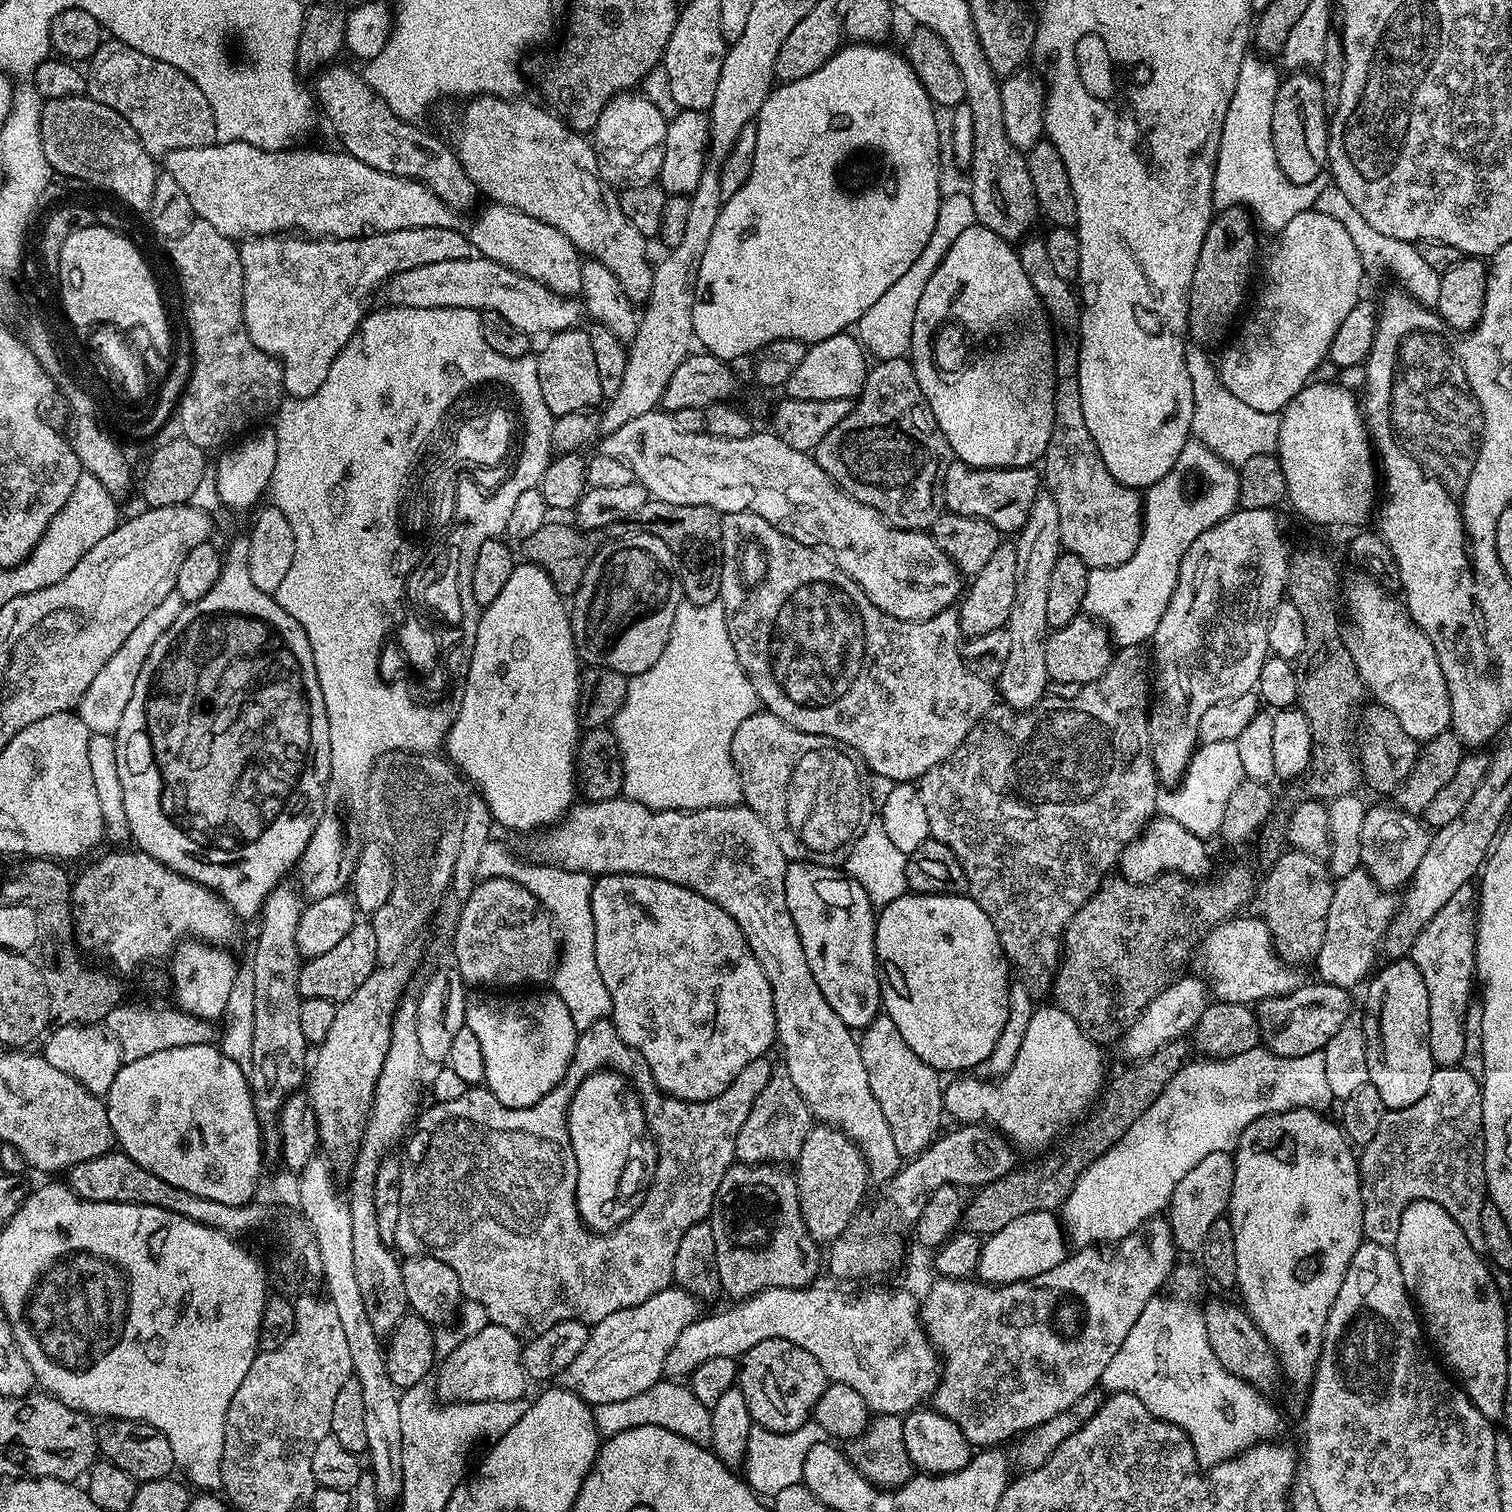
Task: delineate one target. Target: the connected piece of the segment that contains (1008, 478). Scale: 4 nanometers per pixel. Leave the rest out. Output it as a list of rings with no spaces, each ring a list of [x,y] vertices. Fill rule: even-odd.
[[[953,459],[944,479],[944,507],[954,514],[979,516],[990,522],[1000,533],[1019,533],[1030,518],[1030,506],[1042,495],[1042,476],[1035,467],[1027,468],[971,468]]]

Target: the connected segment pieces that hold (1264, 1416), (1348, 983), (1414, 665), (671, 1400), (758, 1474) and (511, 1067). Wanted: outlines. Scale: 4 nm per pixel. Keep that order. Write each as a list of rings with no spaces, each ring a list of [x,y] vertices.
[[[1157,1294],[1146,1302],[1146,1310],[1142,1310],[1142,1314],[1138,1314],[1138,1322],[1130,1326],[1126,1342],[1122,1342],[1122,1346],[1118,1346],[1118,1354],[1110,1358],[1110,1366],[1106,1366],[1099,1387],[1108,1394],[1133,1392],[1150,1414],[1178,1426],[1188,1435],[1191,1451],[1204,1466],[1208,1456],[1214,1456],[1214,1464],[1220,1464],[1226,1460],[1226,1452],[1235,1458],[1247,1448],[1271,1441],[1273,1438],[1268,1434],[1269,1397],[1256,1391],[1242,1378],[1230,1374],[1230,1370],[1214,1358],[1214,1350],[1210,1350],[1210,1342],[1206,1338],[1203,1311],[1192,1305],[1195,1303],[1164,1295]]]
[[[1363,867],[1355,868],[1335,881],[1330,914],[1326,914],[1326,934],[1322,938],[1320,953],[1314,957],[1314,965],[1320,971],[1319,979],[1323,983],[1352,990],[1364,975],[1367,977],[1373,971],[1376,948],[1378,952],[1383,945],[1388,924],[1398,907],[1397,897],[1392,896],[1395,895],[1391,891],[1379,888]]]
[[[1356,574],[1345,588],[1343,585],[1344,641],[1365,689],[1392,711],[1410,738],[1432,740],[1449,731],[1452,723],[1446,678],[1442,678],[1442,666],[1438,666],[1430,638],[1412,621],[1403,599],[1395,600],[1380,584],[1371,575]]]
[[[662,1378],[650,1390],[634,1394],[634,1398],[622,1398],[620,1402],[602,1402],[592,1409],[592,1417],[601,1437],[622,1434],[622,1430],[634,1430],[638,1426],[662,1426],[682,1438],[705,1446],[712,1443],[712,1410],[698,1402],[687,1383],[672,1378]]]
[[[814,1422],[802,1425],[793,1432],[771,1432],[765,1428],[754,1426],[750,1430],[746,1458],[742,1465],[743,1479],[761,1498],[775,1498],[778,1490],[786,1490],[786,1486],[801,1483],[804,1478],[806,1454],[814,1446],[825,1443],[829,1439],[826,1430]]]
[[[476,990],[465,999],[464,1002],[464,1022],[478,1038],[478,1042],[482,1046],[482,1062],[484,1063],[484,1084],[489,1092],[494,1094],[494,1098],[498,1098],[498,1102],[502,1102],[502,1106],[507,1108],[529,1108],[534,1106],[546,1094],[550,1094],[550,1090],[554,1090],[567,1077],[568,1068],[572,1065],[572,1055],[574,1054],[574,1046],[578,1030],[574,1026],[574,1018],[570,1018],[570,1010],[566,1006],[566,1002],[554,990],[536,990],[533,996],[520,996],[524,994],[493,994],[488,990]]]

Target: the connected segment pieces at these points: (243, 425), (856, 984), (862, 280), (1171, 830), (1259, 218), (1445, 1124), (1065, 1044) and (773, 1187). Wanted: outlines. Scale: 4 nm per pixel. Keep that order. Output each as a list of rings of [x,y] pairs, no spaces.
[[[197,218],[186,234],[175,236],[167,247],[173,266],[180,271],[180,288],[184,291],[184,304],[188,307],[186,323],[192,335],[192,372],[178,405],[179,435],[199,448],[219,449],[233,438],[247,433],[255,420],[271,417],[279,409],[286,396],[284,368],[279,360],[258,350],[244,325],[244,267],[237,241],[214,230],[210,222]]]
[[[804,860],[789,863],[784,885],[790,918],[794,918],[810,974],[818,982],[822,998],[830,1002],[830,1010],[842,1018],[846,1027],[864,1029],[882,1008],[876,967],[877,913],[866,890],[835,867],[807,864]]]
[[[876,42],[849,43],[847,46],[841,47],[839,52],[835,52],[821,68],[814,70],[814,74],[806,74],[806,78],[798,78],[789,84],[781,83],[779,86],[773,87],[772,93],[766,98],[766,102],[762,102],[762,110],[754,121],[756,125],[754,166],[744,185],[733,196],[727,197],[721,203],[718,222],[714,225],[714,234],[710,234],[706,254],[702,254],[702,266],[698,266],[698,282],[696,283],[694,310],[692,311],[692,331],[698,344],[700,344],[699,347],[703,351],[709,352],[711,356],[717,356],[719,360],[725,362],[733,362],[732,360],[738,359],[739,356],[751,357],[762,346],[766,346],[778,338],[794,338],[811,346],[839,332],[849,331],[862,318],[862,314],[866,314],[866,310],[870,310],[870,306],[874,306],[874,302],[878,302],[878,298],[882,298],[882,294],[886,294],[886,290],[890,290],[890,286],[894,286],[894,282],[898,282],[898,278],[902,278],[902,274],[906,274],[906,270],[910,270],[910,262],[914,262],[914,258],[918,258],[918,254],[922,254],[922,246],[926,246],[930,234],[934,234],[934,222],[938,220],[938,210],[942,199],[942,191],[940,192],[940,128],[936,125],[937,109],[926,94],[918,74],[914,74],[914,70],[908,64],[907,55],[900,53],[899,56],[898,53],[891,52],[888,48],[880,47],[884,46]]]
[[[1157,815],[1144,825],[1143,831],[1135,840],[1125,844],[1122,868],[1124,864],[1123,871],[1127,879],[1137,882],[1150,880],[1162,872],[1179,872],[1180,875],[1189,878],[1204,878],[1213,871],[1212,860],[1208,857],[1208,848],[1204,844],[1207,843],[1201,837],[1190,834],[1186,826],[1178,826],[1178,822]]]
[[[1248,54],[1240,64],[1238,84],[1234,86],[1234,94],[1230,98],[1230,106],[1222,122],[1214,170],[1212,203],[1217,209],[1243,206],[1248,209],[1261,229],[1269,228],[1269,233],[1275,234],[1286,226],[1286,222],[1290,222],[1290,218],[1294,218],[1294,214],[1309,211],[1315,205],[1312,203],[1315,202],[1316,196],[1311,192],[1313,189],[1309,185],[1295,184],[1286,179],[1276,161],[1272,141],[1272,119],[1274,118],[1274,98],[1280,89],[1282,76],[1281,73],[1276,73],[1275,63],[1267,64],[1264,60],[1267,59],[1263,55]]]
[[[1462,1066],[1433,1067],[1430,1090],[1414,1106],[1385,1111],[1378,1134],[1363,1145],[1358,1156],[1362,1190],[1362,1226],[1369,1244],[1392,1248],[1398,1222],[1415,1200],[1438,1202],[1466,1234],[1470,1246],[1483,1254],[1482,1206],[1488,1200],[1484,1169],[1481,1081]]]
[[[1048,1002],[1045,1008],[1036,1006],[1030,1024],[1026,1027],[1026,1034],[1023,1035],[1022,1046],[1019,1047],[1017,1058],[1014,1059],[1009,1072],[988,1082],[992,1084],[983,1084],[980,1080],[953,1079],[956,1081],[949,1088],[947,1085],[943,1089],[944,1112],[952,1115],[961,1125],[991,1126],[1007,1137],[1017,1149],[1029,1148],[1030,1151],[1039,1153],[1051,1145],[1048,1143],[1052,1139],[1055,1141],[1077,1122],[1083,1121],[1093,1105],[1099,1101],[1106,1087],[1104,1056],[1100,1051],[1102,1051],[1101,1045],[1091,1040],[1078,1026],[1078,1022],[1074,1022],[1074,1018],[1066,1014],[1066,1010],[1056,1007],[1052,1002]]]
[[[733,1162],[718,1186],[718,1199],[712,1205],[710,1217],[716,1247],[716,1273],[721,1289],[729,1292],[733,1301],[739,1302],[767,1288],[806,1288],[817,1283],[820,1268],[822,1272],[822,1252],[816,1249],[818,1242],[810,1230],[806,1230],[796,1177],[784,1168],[787,1167]]]

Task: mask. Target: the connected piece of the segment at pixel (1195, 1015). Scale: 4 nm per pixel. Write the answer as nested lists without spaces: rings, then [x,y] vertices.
[[[1181,975],[1175,982],[1169,983],[1168,987],[1153,996],[1139,1009],[1140,1017],[1129,1028],[1127,1025],[1123,1029],[1124,1056],[1128,1062],[1145,1060],[1150,1054],[1154,1054],[1159,1048],[1166,1046],[1166,1042],[1187,1037],[1200,1023],[1200,1016],[1210,1003],[1209,997],[1204,997],[1205,981],[1199,975],[1197,975],[1198,977],[1183,976]]]

